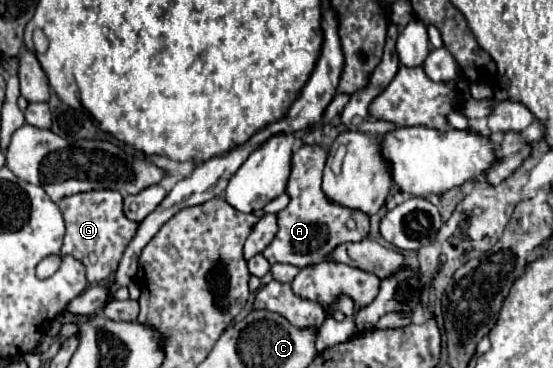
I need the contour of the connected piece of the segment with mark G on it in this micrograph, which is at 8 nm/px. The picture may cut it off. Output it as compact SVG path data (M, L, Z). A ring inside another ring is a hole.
M112 189L88 191L64 197L60 203L60 211L66 221L66 235L62 253L70 253L86 265L88 283L104 283L110 275L114 275L118 261L126 245L134 239L140 223L126 219L122 211L122 195Z

